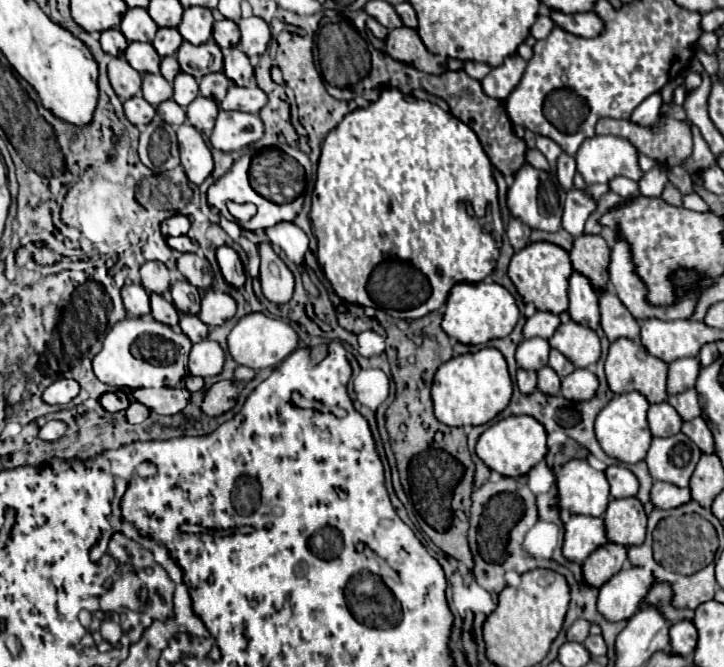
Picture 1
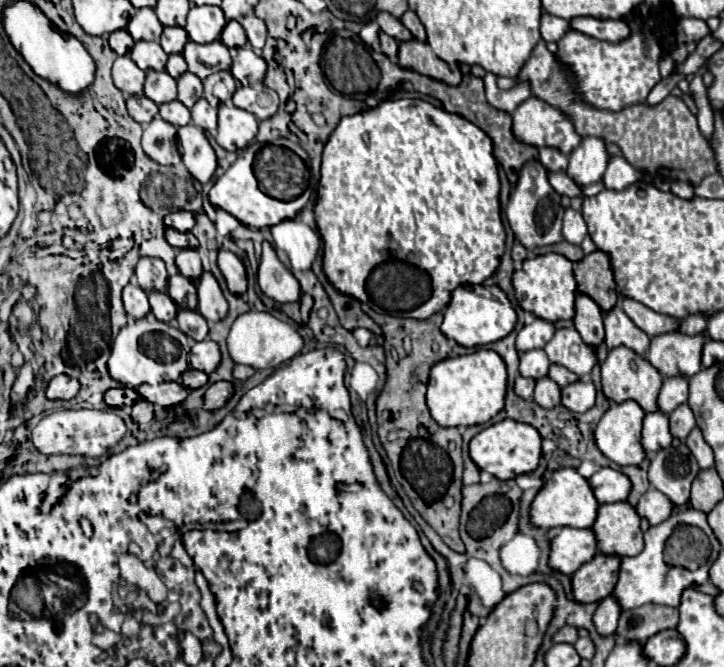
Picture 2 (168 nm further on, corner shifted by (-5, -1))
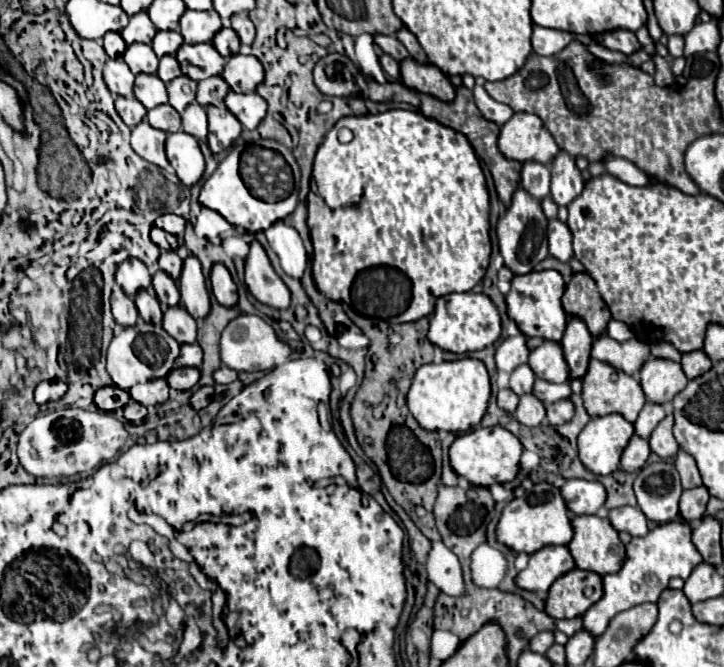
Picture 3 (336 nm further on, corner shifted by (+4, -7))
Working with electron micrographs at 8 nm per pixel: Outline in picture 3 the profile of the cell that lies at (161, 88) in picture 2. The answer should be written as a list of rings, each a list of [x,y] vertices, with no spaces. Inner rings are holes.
[[[139,74],[135,80],[135,96],[147,108],[167,102],[167,88],[157,74]]]

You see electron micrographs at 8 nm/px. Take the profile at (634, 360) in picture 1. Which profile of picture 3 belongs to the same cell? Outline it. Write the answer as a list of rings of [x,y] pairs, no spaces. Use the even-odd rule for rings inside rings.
[[[599,360],[589,362],[589,370],[583,376],[583,402],[585,402],[585,408],[589,410],[591,416],[605,416],[605,414],[619,412],[629,422],[635,422],[645,400],[647,398],[645,398],[645,392],[641,388],[639,380],[635,380],[633,376],[625,374],[619,368],[613,368],[611,364],[605,364]]]

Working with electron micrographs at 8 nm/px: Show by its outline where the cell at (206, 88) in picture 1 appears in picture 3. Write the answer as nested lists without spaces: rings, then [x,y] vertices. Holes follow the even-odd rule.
[[[211,76],[207,80],[201,80],[199,82],[199,88],[197,88],[197,102],[207,108],[207,106],[219,106],[225,98],[225,94],[229,92],[229,86],[227,82],[221,78],[221,76]]]

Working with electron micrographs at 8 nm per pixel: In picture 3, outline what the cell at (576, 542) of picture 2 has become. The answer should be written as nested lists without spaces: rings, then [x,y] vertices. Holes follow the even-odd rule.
[[[543,546],[531,554],[527,568],[519,572],[515,582],[523,590],[547,592],[559,576],[573,568],[577,568],[577,564],[567,546]]]

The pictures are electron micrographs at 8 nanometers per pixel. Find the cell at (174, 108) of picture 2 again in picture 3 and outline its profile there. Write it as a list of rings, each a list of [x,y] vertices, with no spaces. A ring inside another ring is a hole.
[[[161,104],[153,110],[147,112],[147,120],[153,128],[159,128],[163,132],[179,132],[181,130],[181,116],[177,114],[177,110],[169,104]]]

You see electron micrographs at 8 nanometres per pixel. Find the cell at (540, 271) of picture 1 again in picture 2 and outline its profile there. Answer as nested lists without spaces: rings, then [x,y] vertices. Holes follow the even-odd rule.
[[[546,254],[532,260],[524,260],[522,270],[512,276],[514,294],[518,304],[532,312],[536,318],[546,322],[572,320],[574,318],[574,298],[576,298],[576,280],[572,274],[572,262],[558,254]]]

